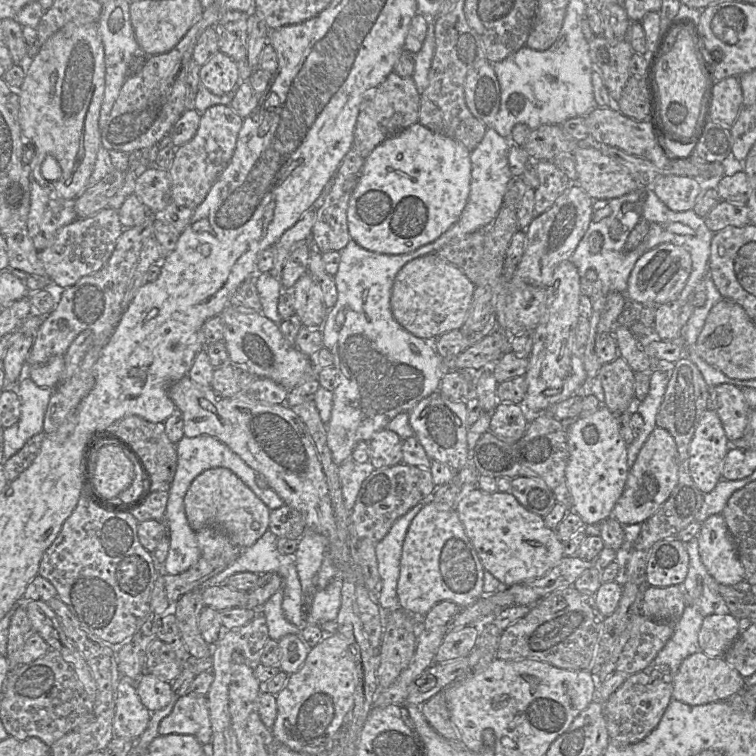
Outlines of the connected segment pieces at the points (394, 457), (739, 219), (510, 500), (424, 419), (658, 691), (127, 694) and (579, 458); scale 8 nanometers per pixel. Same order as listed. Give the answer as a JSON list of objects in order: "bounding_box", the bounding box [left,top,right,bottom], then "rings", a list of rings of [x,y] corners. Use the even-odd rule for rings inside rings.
[{"bounding_box":[369,428,403,469],"rings":[[[387,428],[377,432],[369,441],[370,462],[375,469],[394,466],[402,462],[403,440]]]},{"bounding_box":[704,200,750,233],"rings":[[[723,200],[704,218],[710,231],[716,233],[727,227],[742,227],[750,223],[746,204],[733,204]]]},{"bounding_box":[456,488,564,587],"rings":[[[476,488],[468,493],[465,497],[463,497],[457,507],[456,507],[457,514],[459,519],[464,527],[465,533],[471,543],[473,544],[478,557],[482,563],[484,570],[489,571],[496,579],[498,579],[503,586],[509,587],[511,585],[521,583],[527,580],[535,580],[538,579],[545,574],[547,574],[553,567],[555,567],[561,559],[564,557],[564,547],[563,542],[558,538],[556,532],[554,530],[549,529],[545,523],[543,517],[528,511],[524,508],[518,500],[510,493],[510,492],[494,492],[494,493],[487,493],[482,491],[480,488]]]},{"bounding_box":[409,391,470,472],"rings":[[[436,391],[422,399],[410,412],[409,424],[426,454],[432,461],[449,466],[454,472],[470,462],[467,446],[467,405],[466,400],[452,400]]]},{"bounding_box":[604,670,673,745],"rings":[[[646,670],[630,674],[604,703],[604,716],[610,742],[619,745],[629,745],[643,740],[658,725],[673,699],[672,692],[672,682],[661,681],[653,683],[649,672]]]},{"bounding_box":[113,675,151,741],"rings":[[[120,675],[113,719],[114,736],[136,741],[147,728],[150,717],[151,713],[139,699],[135,683]]]},{"bounding_box":[565,405,629,525],"rings":[[[601,405],[587,417],[577,418],[566,428],[569,459],[565,469],[565,477],[572,496],[572,511],[580,516],[585,525],[601,523],[611,517],[612,510],[624,491],[629,473],[628,445],[620,434],[614,414],[605,405]]]}]

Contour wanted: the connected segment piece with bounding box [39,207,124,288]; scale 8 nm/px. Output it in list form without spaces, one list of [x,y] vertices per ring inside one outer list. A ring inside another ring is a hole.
[[[106,207],[90,217],[76,219],[58,230],[49,245],[39,252],[39,259],[52,285],[67,288],[82,277],[102,269],[112,255],[123,229],[118,211]]]

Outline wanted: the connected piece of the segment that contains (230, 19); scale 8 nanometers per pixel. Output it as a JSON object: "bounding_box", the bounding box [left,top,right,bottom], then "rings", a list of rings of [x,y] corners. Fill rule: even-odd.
{"bounding_box":[213,10,249,62],"rings":[[[239,10],[225,11],[213,26],[218,35],[219,51],[235,62],[247,60],[249,14]]]}

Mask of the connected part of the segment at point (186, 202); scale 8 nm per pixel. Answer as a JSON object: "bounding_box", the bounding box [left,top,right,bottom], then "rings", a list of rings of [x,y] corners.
{"bounding_box":[168,105,243,210],"rings":[[[214,105],[201,114],[196,134],[190,141],[176,148],[173,163],[168,170],[173,203],[194,210],[205,200],[233,157],[242,125],[243,118],[229,105]]]}

